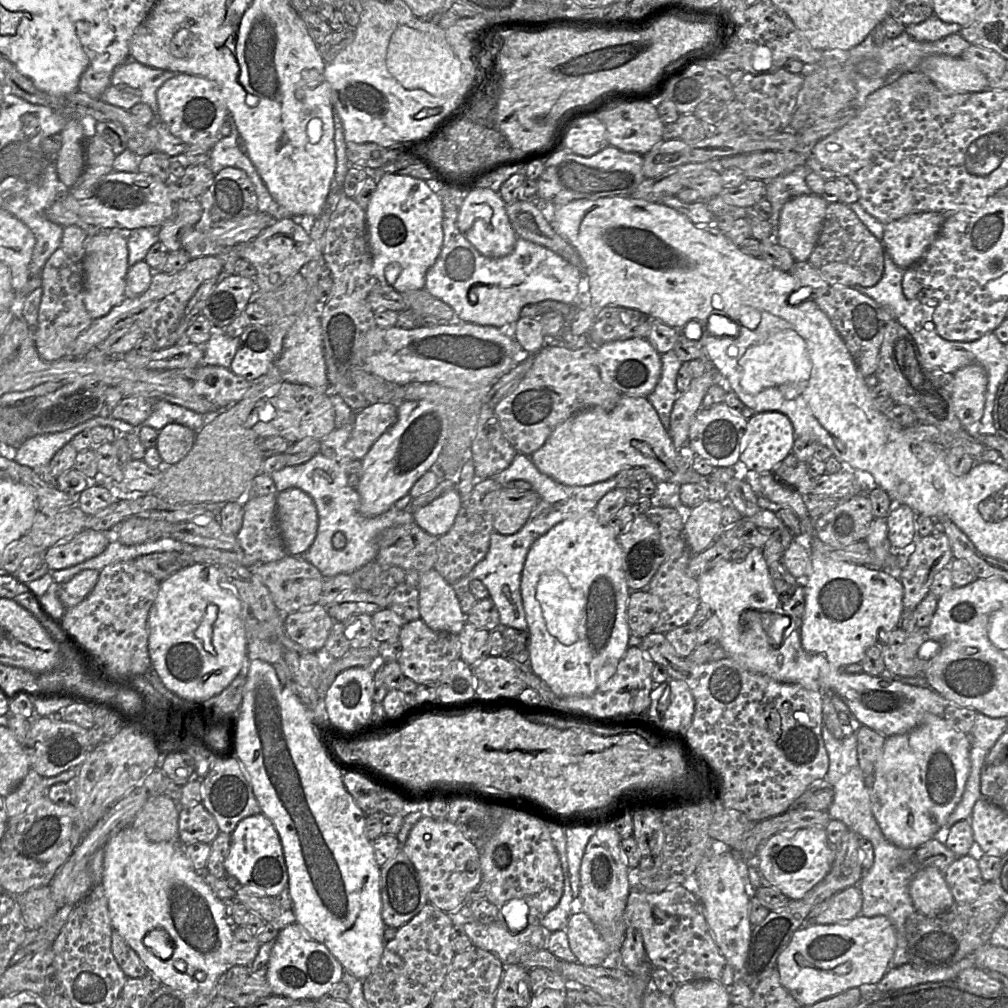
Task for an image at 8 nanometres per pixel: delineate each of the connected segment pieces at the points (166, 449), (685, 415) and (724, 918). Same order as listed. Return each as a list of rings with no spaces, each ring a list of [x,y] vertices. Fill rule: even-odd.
[[[168,424],[159,430],[156,448],[163,466],[181,461],[193,447],[195,435],[194,430],[180,424]]]
[[[715,368],[705,371],[702,376],[693,378],[688,390],[680,394],[674,402],[668,433],[677,450],[686,444],[691,422],[702,408],[707,390],[714,384],[722,386],[722,379],[725,378]]]
[[[712,840],[712,847],[682,885],[698,897],[721,954],[736,972],[740,971],[747,957],[753,927],[749,920],[752,893],[748,888],[748,866],[745,860],[725,845]]]

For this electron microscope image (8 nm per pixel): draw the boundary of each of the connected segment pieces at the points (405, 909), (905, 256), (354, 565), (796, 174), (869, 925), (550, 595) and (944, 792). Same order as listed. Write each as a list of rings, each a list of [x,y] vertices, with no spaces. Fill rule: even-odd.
[[[399,849],[380,867],[381,916],[386,927],[399,928],[407,923],[428,903],[428,899],[415,866],[406,853]]]
[[[922,212],[884,226],[882,244],[893,262],[906,269],[918,261],[939,234],[946,214]]]
[[[352,421],[335,428],[332,436],[325,439],[326,449],[322,453],[318,452],[303,464],[284,466],[270,474],[277,493],[289,488],[298,488],[312,498],[318,517],[317,533],[312,545],[302,557],[314,566],[323,578],[331,578],[339,574],[351,575],[376,559],[379,536],[385,530],[414,523],[413,514],[407,511],[412,499],[409,493],[397,500],[392,508],[378,516],[366,517],[359,512],[359,495],[347,484],[346,469],[354,460],[353,454],[345,446],[351,431]],[[336,533],[342,533],[346,539],[346,545],[341,550],[336,550],[332,546],[332,537]]]
[[[806,165],[800,166],[786,175],[777,176],[766,181],[765,198],[771,203],[772,207],[772,213],[768,221],[774,230],[778,227],[781,210],[789,199],[812,194],[811,189],[805,182],[809,172],[810,170]]]
[[[860,914],[851,920],[837,922],[834,924],[805,923],[794,933],[789,944],[778,957],[776,968],[779,971],[782,985],[791,993],[791,995],[802,1006],[810,1006],[821,1000],[830,998],[844,991],[847,991],[851,988],[856,988],[863,984],[877,984],[878,982],[880,982],[880,980],[883,979],[885,974],[892,967],[892,959],[894,957],[896,945],[897,945],[897,937],[893,923],[889,918],[882,915],[874,917],[865,917]]]
[[[595,509],[575,519],[567,519],[553,526],[548,532],[540,536],[530,547],[525,558],[521,575],[521,597],[528,625],[530,670],[543,680],[558,697],[588,696],[593,694],[599,684],[599,672],[605,665],[617,665],[628,649],[631,634],[627,621],[627,603],[631,593],[623,570],[623,551],[608,525],[599,523]]]
[[[926,714],[914,729],[886,738],[870,790],[873,815],[894,845],[917,849],[934,838],[960,802],[970,773],[970,737],[942,716]]]

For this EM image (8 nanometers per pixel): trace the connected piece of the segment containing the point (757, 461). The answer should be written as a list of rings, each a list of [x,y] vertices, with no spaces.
[[[755,412],[747,422],[739,461],[759,474],[771,472],[791,452],[794,439],[792,423],[785,414]]]

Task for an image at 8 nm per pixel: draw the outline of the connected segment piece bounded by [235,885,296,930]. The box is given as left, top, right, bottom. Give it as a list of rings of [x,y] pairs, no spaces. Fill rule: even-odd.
[[[240,885],[235,892],[235,900],[246,905],[250,911],[259,914],[278,930],[296,922],[292,909],[280,908],[273,897],[254,886]]]

